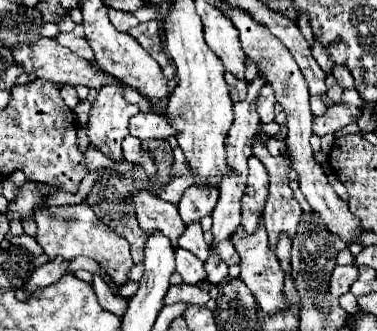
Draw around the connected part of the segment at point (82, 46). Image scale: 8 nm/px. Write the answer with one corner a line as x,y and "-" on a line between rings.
75,26
75,30
71,30
71,32
59,32
53,40
57,40
61,46
73,50
79,58
85,58
89,62
95,60
94,52
89,46
89,42
85,40
83,26

